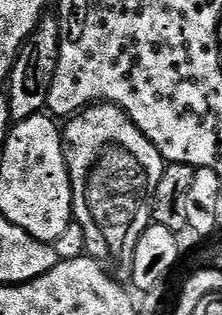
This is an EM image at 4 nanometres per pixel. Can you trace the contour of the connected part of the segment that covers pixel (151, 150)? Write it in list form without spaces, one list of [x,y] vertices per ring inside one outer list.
[[[97,103],[92,104],[83,109],[81,112],[76,112],[62,125],[63,134],[63,153],[65,154],[65,162],[69,170],[69,178],[71,179],[71,207],[73,209],[73,220],[83,231],[83,244],[86,255],[92,256],[98,264],[107,269],[112,274],[126,273],[130,269],[133,262],[133,254],[137,250],[137,242],[141,238],[143,231],[152,224],[151,218],[151,203],[155,197],[157,190],[157,182],[161,182],[161,174],[165,167],[163,155],[157,150],[157,146],[153,146],[153,142],[149,142],[149,138],[145,138],[145,134],[141,134],[141,130],[137,130],[137,126],[132,120],[123,113],[116,104]]]

